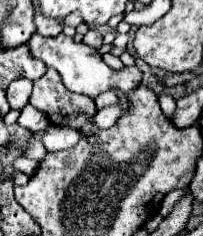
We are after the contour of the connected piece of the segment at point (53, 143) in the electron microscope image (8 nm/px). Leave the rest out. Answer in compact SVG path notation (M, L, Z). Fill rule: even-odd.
M48 127L42 135L42 143L46 151L60 151L60 149L70 149L78 143L80 133L76 129L66 129L66 127Z

